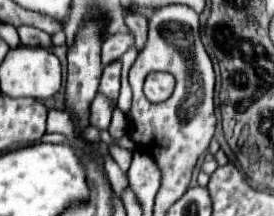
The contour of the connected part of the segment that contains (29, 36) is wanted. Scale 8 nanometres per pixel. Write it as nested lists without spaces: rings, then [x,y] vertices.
[[[20,26],[18,28],[20,34],[20,42],[24,46],[32,46],[32,48],[52,48],[52,40],[46,32],[32,28],[32,26]]]

